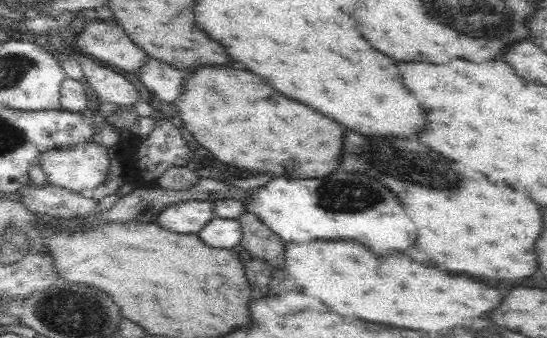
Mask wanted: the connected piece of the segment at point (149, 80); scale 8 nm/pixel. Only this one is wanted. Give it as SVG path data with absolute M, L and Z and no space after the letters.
M147 57L142 65L136 75L147 92L171 104L180 93L181 72L153 57Z

